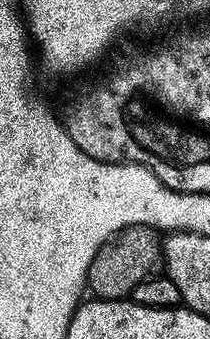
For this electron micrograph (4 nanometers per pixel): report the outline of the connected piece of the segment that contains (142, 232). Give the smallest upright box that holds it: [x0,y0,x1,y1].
[88,225,163,301]

